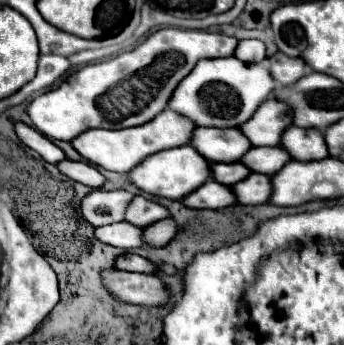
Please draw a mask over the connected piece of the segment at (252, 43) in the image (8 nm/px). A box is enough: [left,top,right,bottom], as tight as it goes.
[234,39,266,63]

